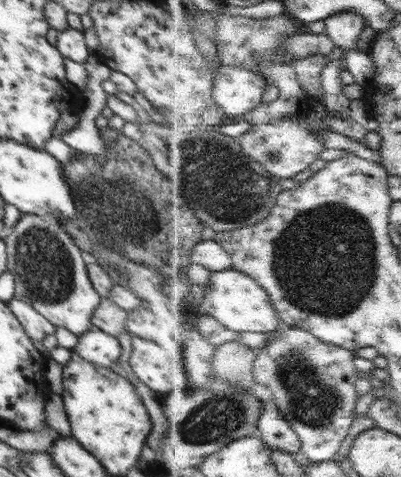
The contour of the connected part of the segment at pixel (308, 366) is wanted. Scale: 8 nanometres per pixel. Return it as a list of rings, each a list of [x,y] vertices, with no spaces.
[[[290,327],[286,330],[278,330],[281,334],[268,341],[262,349],[258,350],[258,358],[255,362],[254,378],[258,382],[256,391],[260,396],[269,395],[280,406],[280,412],[285,420],[290,422],[292,428],[302,438],[302,452],[310,461],[329,461],[338,454],[342,448],[342,442],[348,438],[354,422],[356,422],[356,410],[360,402],[358,382],[360,377],[367,376],[358,370],[356,357],[357,351],[344,348],[324,341],[312,331],[302,327]]]

